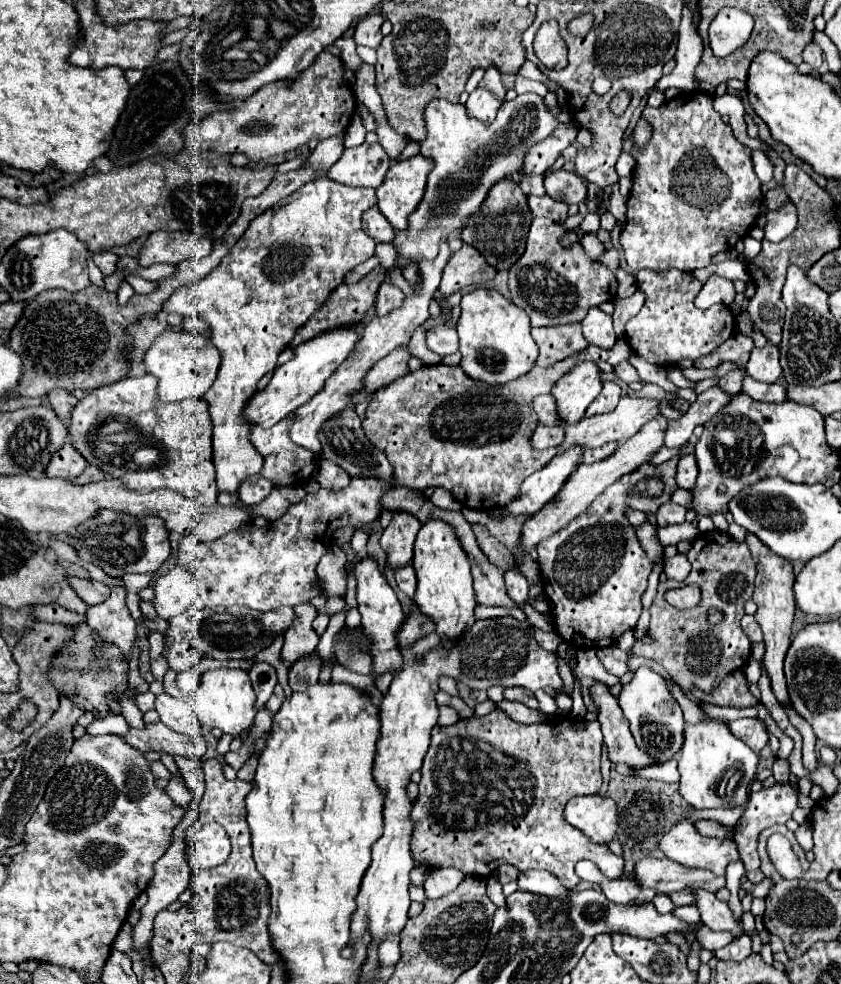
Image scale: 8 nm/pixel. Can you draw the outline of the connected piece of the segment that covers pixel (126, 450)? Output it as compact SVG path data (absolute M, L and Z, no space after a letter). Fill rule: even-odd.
M125 377L117 383L95 389L77 403L71 415L69 435L73 437L75 449L89 463L95 463L99 469L103 469L107 479L121 479L129 489L135 491L155 491L165 487L181 493L183 497L197 499L201 505L213 505L219 490L213 469L211 417L207 407L209 403L203 397L185 399L181 403L163 403L157 397L155 377ZM115 417L125 417L129 423L133 423L143 435L143 445L141 437L135 437L135 433L99 433L103 431L99 429L101 425L117 423ZM145 437L153 439L153 445L159 449L159 463L155 465L135 465L133 461L133 453L145 447Z

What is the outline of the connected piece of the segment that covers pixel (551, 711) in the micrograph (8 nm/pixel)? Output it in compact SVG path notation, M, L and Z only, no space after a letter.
M539 690L535 693L539 701L539 709L545 715L554 715L557 710L555 699L547 694L544 690Z

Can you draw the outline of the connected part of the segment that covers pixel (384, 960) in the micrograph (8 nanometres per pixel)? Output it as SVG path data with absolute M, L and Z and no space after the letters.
M391 937L387 939L387 943L383 941L383 945L379 947L379 965L381 967L393 967L399 961L399 939Z

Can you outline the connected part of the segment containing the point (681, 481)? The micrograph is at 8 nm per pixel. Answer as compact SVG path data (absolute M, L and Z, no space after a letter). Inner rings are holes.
M693 453L681 457L679 461L679 471L677 471L677 485L681 489L693 489L695 481L699 475L699 467L697 467L697 459Z

